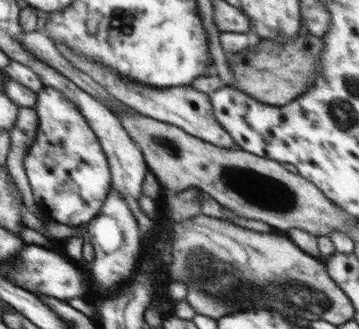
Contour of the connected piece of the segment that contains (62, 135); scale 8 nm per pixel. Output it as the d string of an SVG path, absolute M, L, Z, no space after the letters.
M44 86L36 107L38 131L24 158L34 200L48 220L72 227L88 223L103 206L112 188L110 166L93 129L82 112L62 92Z

